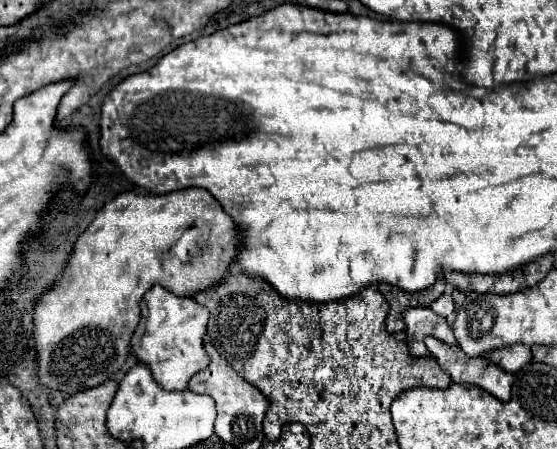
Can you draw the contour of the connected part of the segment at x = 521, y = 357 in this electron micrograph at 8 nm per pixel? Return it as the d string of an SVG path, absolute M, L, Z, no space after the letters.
M517 343L517 345L509 345L509 347L489 351L483 357L493 361L495 365L501 365L501 369L505 369L509 373L517 373L525 363L531 361L531 349L527 345Z

